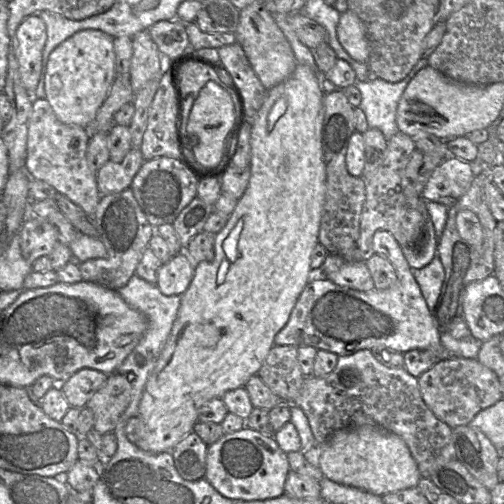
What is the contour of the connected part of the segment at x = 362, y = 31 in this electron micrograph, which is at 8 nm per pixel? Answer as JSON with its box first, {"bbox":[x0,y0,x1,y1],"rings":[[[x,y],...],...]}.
{"bbox":[337,9,369,63],"rings":[[[348,9],[341,14],[337,35],[345,51],[354,60],[368,63],[369,41],[365,26],[356,13]]]}

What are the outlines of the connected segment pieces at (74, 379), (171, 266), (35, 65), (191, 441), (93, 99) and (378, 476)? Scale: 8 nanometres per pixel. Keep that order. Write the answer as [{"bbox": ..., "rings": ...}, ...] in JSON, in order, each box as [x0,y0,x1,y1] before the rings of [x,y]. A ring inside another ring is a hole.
[{"bbox":[60,368,108,409],"rings":[[[83,368],[77,371],[60,388],[71,407],[82,409],[93,394],[106,382],[108,375],[104,372]]]},{"bbox":[157,251,195,296],"rings":[[[183,251],[162,265],[157,287],[166,296],[183,295],[194,276],[195,264]]]},{"bbox":[16,15,47,96],"rings":[[[30,15],[18,26],[16,31],[16,58],[22,83],[33,96],[38,86],[43,49],[47,40],[47,27],[38,15]]]},{"bbox":[171,432,208,481],"rings":[[[194,432],[187,434],[171,451],[179,475],[188,481],[205,478],[208,445]]]},{"bbox":[44,29,116,128],"rings":[[[85,29],[51,52],[44,81],[45,98],[61,122],[85,128],[95,119],[116,77],[114,38],[100,30]]]},{"bbox":[319,423,422,496],"rings":[[[373,423],[352,425],[336,431],[323,445],[319,468],[326,478],[335,483],[378,496],[417,487],[422,478],[405,441]]]}]

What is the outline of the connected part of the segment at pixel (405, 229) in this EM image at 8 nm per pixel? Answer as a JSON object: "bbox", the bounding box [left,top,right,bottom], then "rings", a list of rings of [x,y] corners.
{"bbox":[358,131,438,270],"rings":[[[399,131],[387,145],[383,162],[375,169],[372,176],[363,178],[366,186],[366,200],[364,202],[358,250],[360,260],[366,261],[372,251],[373,235],[378,230],[388,231],[399,243],[405,259],[412,270],[419,270],[427,266],[437,255],[438,237],[428,213],[423,198],[423,186],[415,181],[413,186],[401,184],[401,173],[413,152],[418,150],[414,138]]]}

